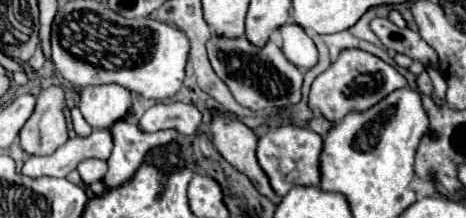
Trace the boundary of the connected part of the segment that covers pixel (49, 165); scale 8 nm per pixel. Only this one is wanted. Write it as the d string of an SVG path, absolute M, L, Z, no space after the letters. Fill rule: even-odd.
M95 129L89 137L73 137L65 145L61 145L53 155L45 157L29 157L21 169L25 177L67 177L79 161L95 157L107 159L111 155L113 141L109 131Z

